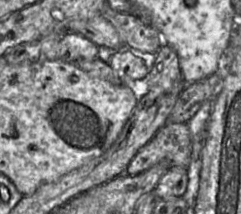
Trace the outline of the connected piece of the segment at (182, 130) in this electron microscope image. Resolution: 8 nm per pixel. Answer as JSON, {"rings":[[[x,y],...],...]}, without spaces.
{"rings":[[[174,123],[164,125],[153,138],[139,150],[128,164],[125,174],[136,176],[161,161],[167,161],[170,167],[179,166],[187,168],[191,160],[191,134],[187,123]]]}

